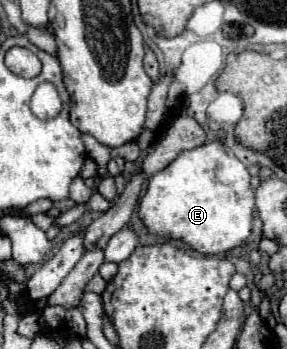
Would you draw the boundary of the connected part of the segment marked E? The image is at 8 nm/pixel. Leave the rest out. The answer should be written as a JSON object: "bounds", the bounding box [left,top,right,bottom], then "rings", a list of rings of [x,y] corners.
{"bounds":[139,141,255,255],"rings":[[[211,141],[179,157],[149,179],[145,197],[139,203],[139,217],[149,233],[181,239],[205,255],[219,255],[239,247],[253,225],[255,195],[247,167],[225,151],[221,141]]]}

